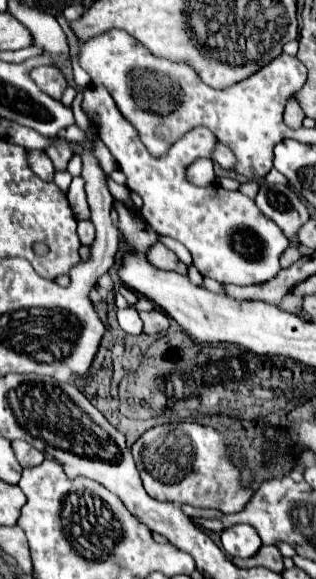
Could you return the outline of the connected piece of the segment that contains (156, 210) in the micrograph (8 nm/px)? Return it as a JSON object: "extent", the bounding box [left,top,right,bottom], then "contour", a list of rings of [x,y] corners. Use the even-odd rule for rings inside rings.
{"extent":[81,87,289,285],"contour":[[[89,87],[85,91],[81,109],[89,119],[97,121],[99,137],[119,163],[119,169],[125,173],[127,187],[141,195],[141,215],[145,217],[145,221],[159,235],[181,241],[189,249],[193,265],[201,275],[211,277],[219,283],[253,285],[265,283],[281,271],[279,257],[289,247],[289,239],[271,219],[267,219],[257,209],[253,199],[237,191],[221,189],[217,185],[201,189],[187,183],[187,165],[191,165],[199,157],[213,159],[217,137],[209,133],[209,129],[191,129],[169,149],[165,157],[155,159],[139,141],[139,135],[129,125],[129,121],[123,119],[105,87]]]}

